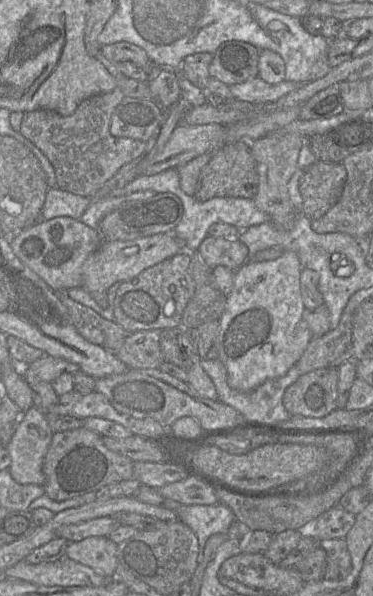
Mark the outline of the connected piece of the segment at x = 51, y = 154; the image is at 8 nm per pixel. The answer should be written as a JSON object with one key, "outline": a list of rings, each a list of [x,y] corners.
{"outline":[[[119,87],[83,100],[70,116],[62,116],[53,110],[37,109],[24,112],[19,132],[38,147],[55,169],[57,186],[81,196],[92,196],[109,181],[124,165],[139,158],[147,148],[147,142],[129,137],[116,137],[110,132],[110,121],[124,94]]]}

